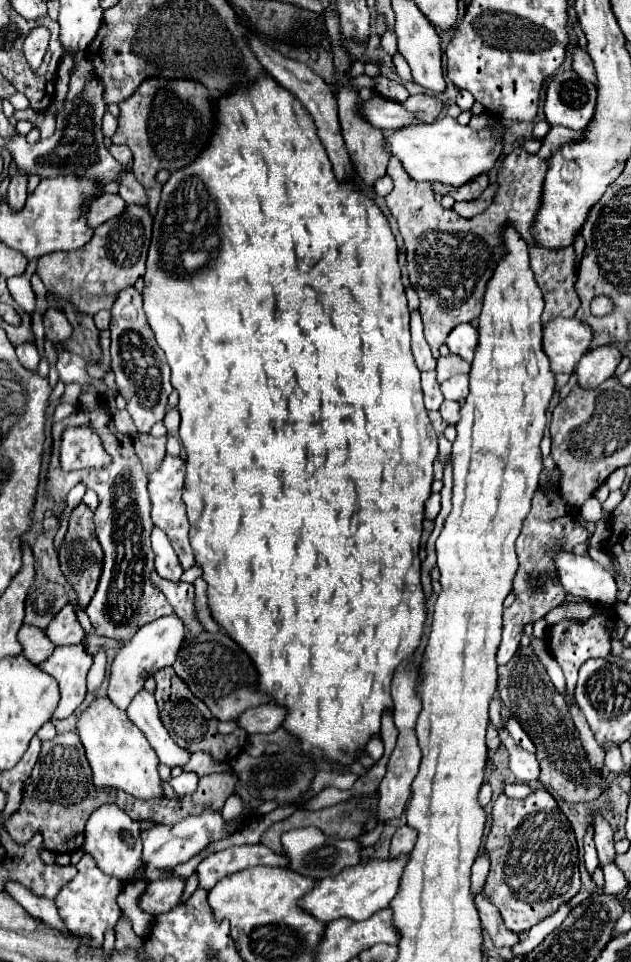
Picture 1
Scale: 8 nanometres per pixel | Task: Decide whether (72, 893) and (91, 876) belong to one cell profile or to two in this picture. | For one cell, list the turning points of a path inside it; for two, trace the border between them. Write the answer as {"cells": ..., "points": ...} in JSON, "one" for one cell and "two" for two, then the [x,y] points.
{"cells":"one","points":[[77,897]]}

